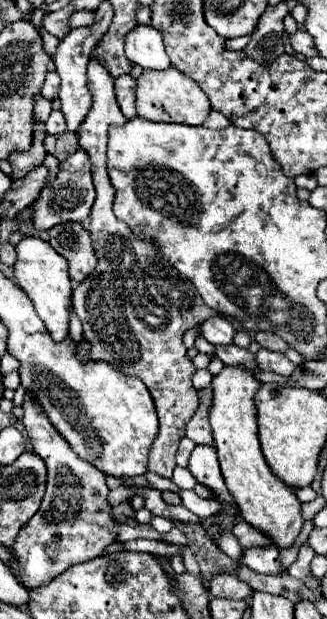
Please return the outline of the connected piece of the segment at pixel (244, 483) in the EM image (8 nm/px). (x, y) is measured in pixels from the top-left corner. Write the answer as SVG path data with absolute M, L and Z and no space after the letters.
M224 365L224 369L212 377L214 397L210 405L210 425L214 433L214 447L218 451L226 487L238 503L244 521L264 531L278 547L290 547L304 523L300 517L302 503L288 485L280 483L272 475L266 461L262 459L254 407L254 395L258 393L260 385L262 383L256 379L256 373L240 365Z

